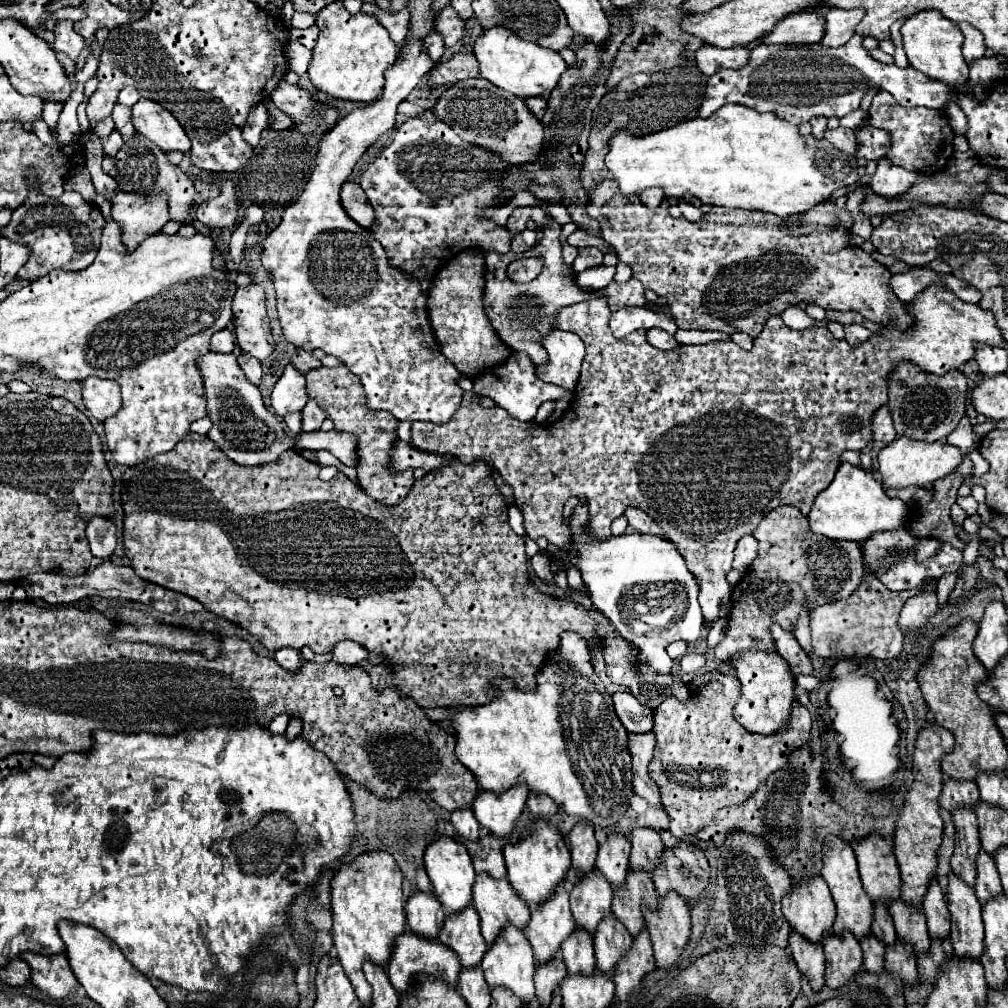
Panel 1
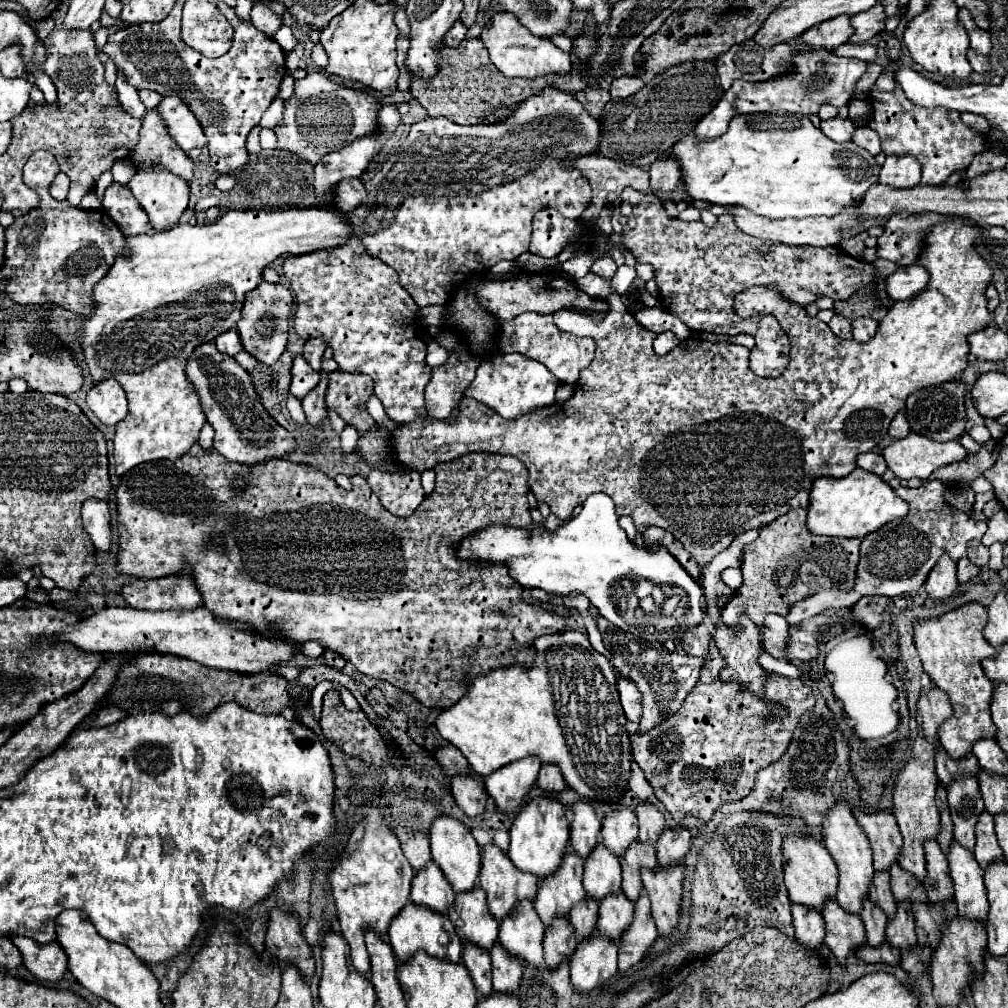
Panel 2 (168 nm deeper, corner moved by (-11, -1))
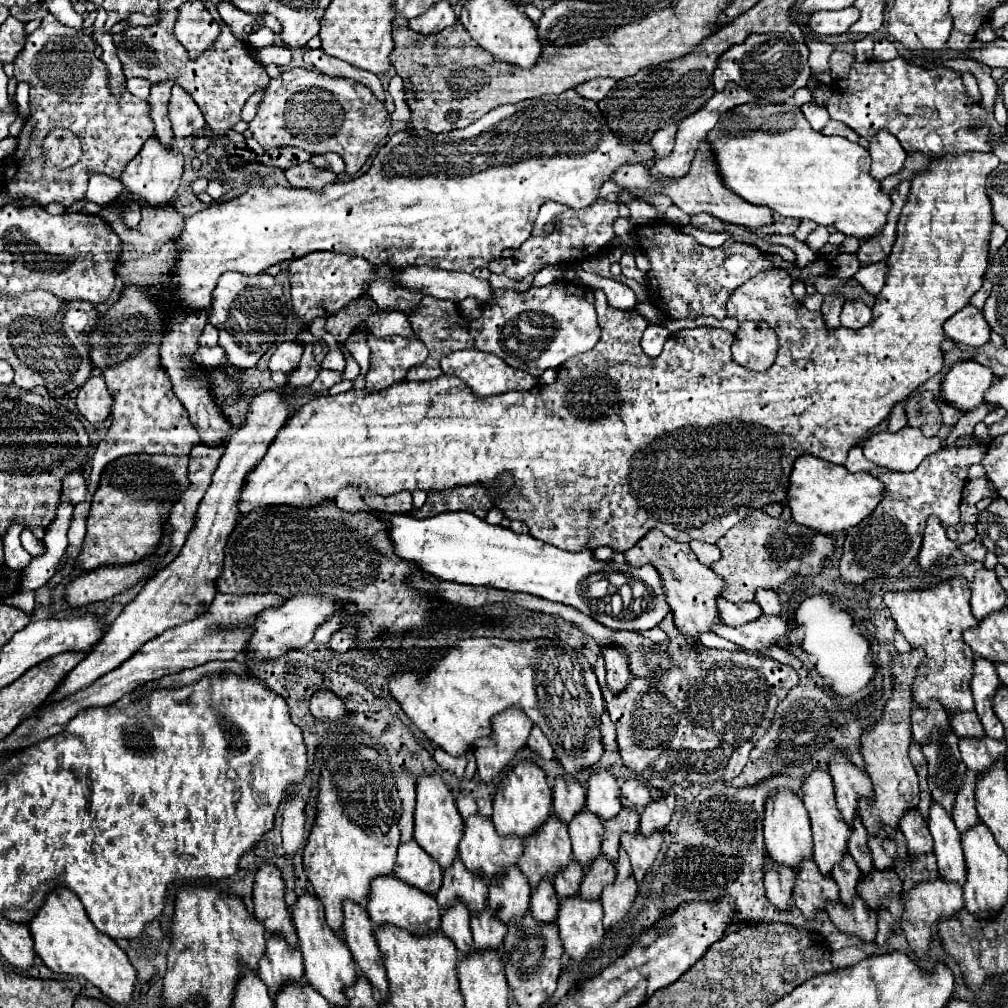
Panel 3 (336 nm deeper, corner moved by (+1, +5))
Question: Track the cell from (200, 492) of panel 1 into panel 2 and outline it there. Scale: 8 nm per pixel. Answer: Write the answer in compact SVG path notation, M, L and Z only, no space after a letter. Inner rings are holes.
M196 443L184 457L178 461L148 461L142 463L134 469L130 469L124 477L120 477L120 485L116 489L116 505L118 505L118 563L116 571L122 575L132 575L138 579L156 579L156 577L166 577L172 573L182 571L184 567L190 567L192 579L204 599L204 607L210 609L216 617L228 619L228 621L240 621L256 631L278 631L286 639L294 643L306 643L306 641L318 641L326 649L336 651L342 655L346 661L350 661L360 673L376 679L384 679L416 697L422 705L426 707L436 707L436 709L448 709L452 707L468 689L466 681L476 675L484 675L492 669L514 665L516 661L522 665L530 665L534 661L534 651L530 649L530 643L542 635L552 635L562 631L564 627L564 617L544 611L540 607L528 605L520 599L520 585L496 565L496 569L484 569L484 565L460 565L456 557L452 557L452 545L464 537L464 533L472 533L472 529L484 529L484 525L494 525L494 523L506 523L506 525L528 525L532 523L530 519L530 509L528 509L528 469L524 467L522 461L516 457L500 457L500 455L468 455L460 457L460 461L450 461L444 465L438 465L436 469L436 489L432 495L428 495L420 509L412 513L410 517L402 519L392 513L388 513L378 497L372 493L368 487L366 479L360 475L350 477L352 479L352 491L344 491L342 487L336 485L334 479L324 475L318 469L290 463L284 459L272 459L268 463L262 463L258 467L240 465L226 461L220 457L214 449L206 455L202 447ZM236 477L244 477L250 485L242 493L234 493L232 481Z

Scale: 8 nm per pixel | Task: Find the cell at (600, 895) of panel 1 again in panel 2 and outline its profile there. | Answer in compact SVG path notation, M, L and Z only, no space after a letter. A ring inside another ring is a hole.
M598 843L584 861L584 889L590 897L600 901L604 895L620 889L620 861L618 855Z

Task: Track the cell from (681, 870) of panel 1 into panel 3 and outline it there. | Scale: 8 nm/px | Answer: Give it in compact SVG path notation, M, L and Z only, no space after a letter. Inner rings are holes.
M668 793L656 801L652 801L640 815L640 833L652 835L656 831L662 831L674 813L674 795Z

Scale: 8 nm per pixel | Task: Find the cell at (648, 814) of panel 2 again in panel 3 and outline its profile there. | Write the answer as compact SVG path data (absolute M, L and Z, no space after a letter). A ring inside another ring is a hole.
M628 779L622 783L622 805L634 807L636 811L644 811L644 807L652 801L648 787L638 779Z

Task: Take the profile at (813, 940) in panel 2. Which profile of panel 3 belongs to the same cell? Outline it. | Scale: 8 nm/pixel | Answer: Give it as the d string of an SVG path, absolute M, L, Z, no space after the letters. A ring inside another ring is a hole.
M766 857L766 873L764 873L764 887L766 887L766 897L770 903L788 913L790 911L790 901L792 901L792 887L796 883L796 877L792 869L788 867L776 867L768 857Z

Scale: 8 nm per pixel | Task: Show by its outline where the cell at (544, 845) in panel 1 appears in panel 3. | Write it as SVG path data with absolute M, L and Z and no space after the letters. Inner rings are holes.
M520 761L514 767L510 767L494 795L492 823L498 835L502 837L514 835L514 837L526 839L534 835L548 821L550 815L552 815L552 791L542 769L532 761Z

